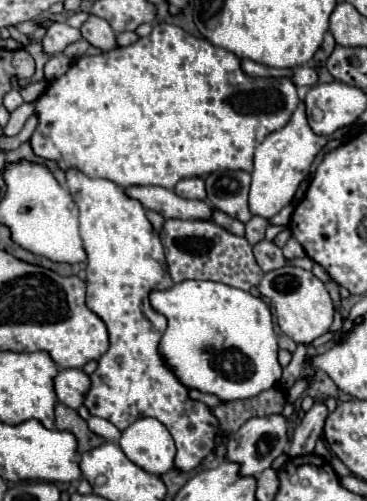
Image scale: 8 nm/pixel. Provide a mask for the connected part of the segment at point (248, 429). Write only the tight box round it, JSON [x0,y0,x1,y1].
[225,415,289,477]

